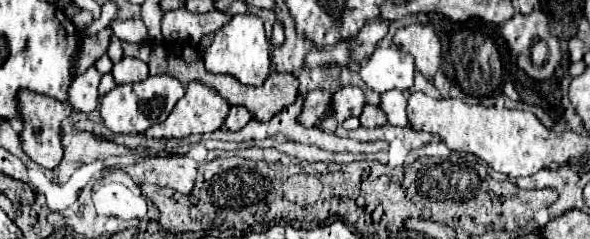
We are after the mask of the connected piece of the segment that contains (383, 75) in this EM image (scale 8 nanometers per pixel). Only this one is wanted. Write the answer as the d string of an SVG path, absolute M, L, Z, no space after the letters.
M376 47L376 51L356 67L368 87L378 93L392 89L408 91L414 85L414 57L398 47Z

